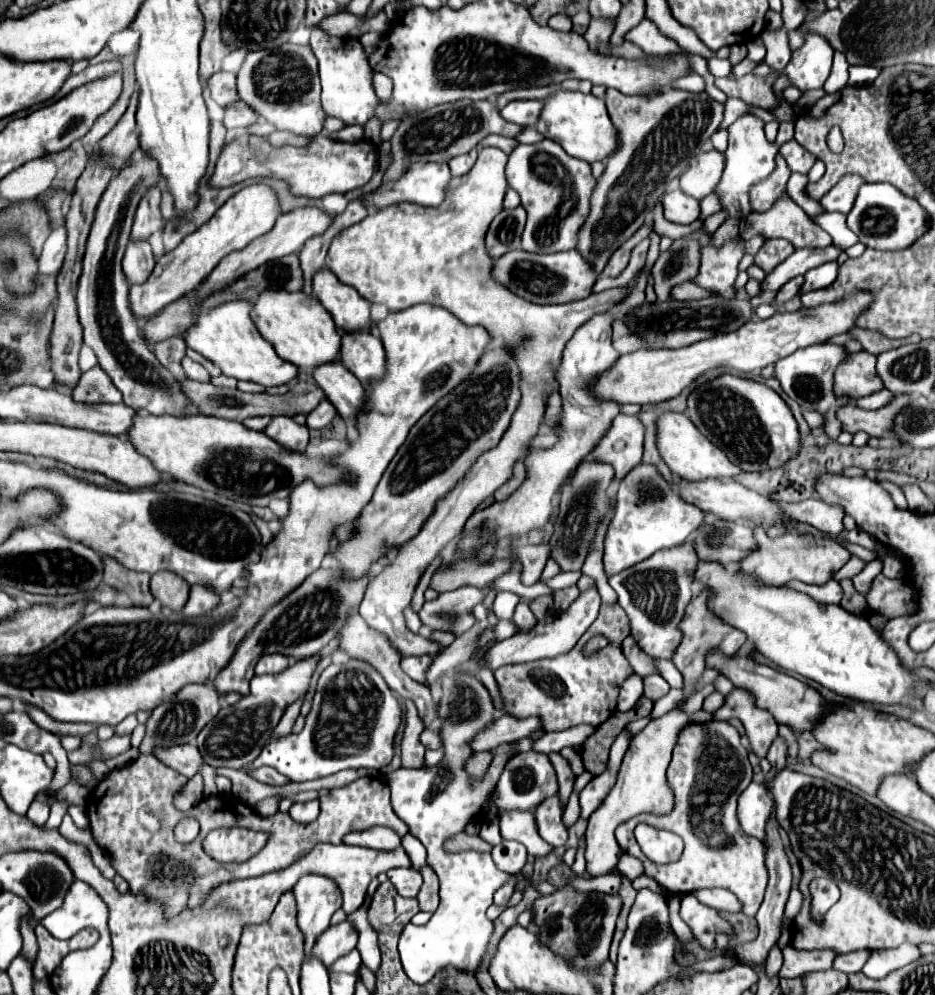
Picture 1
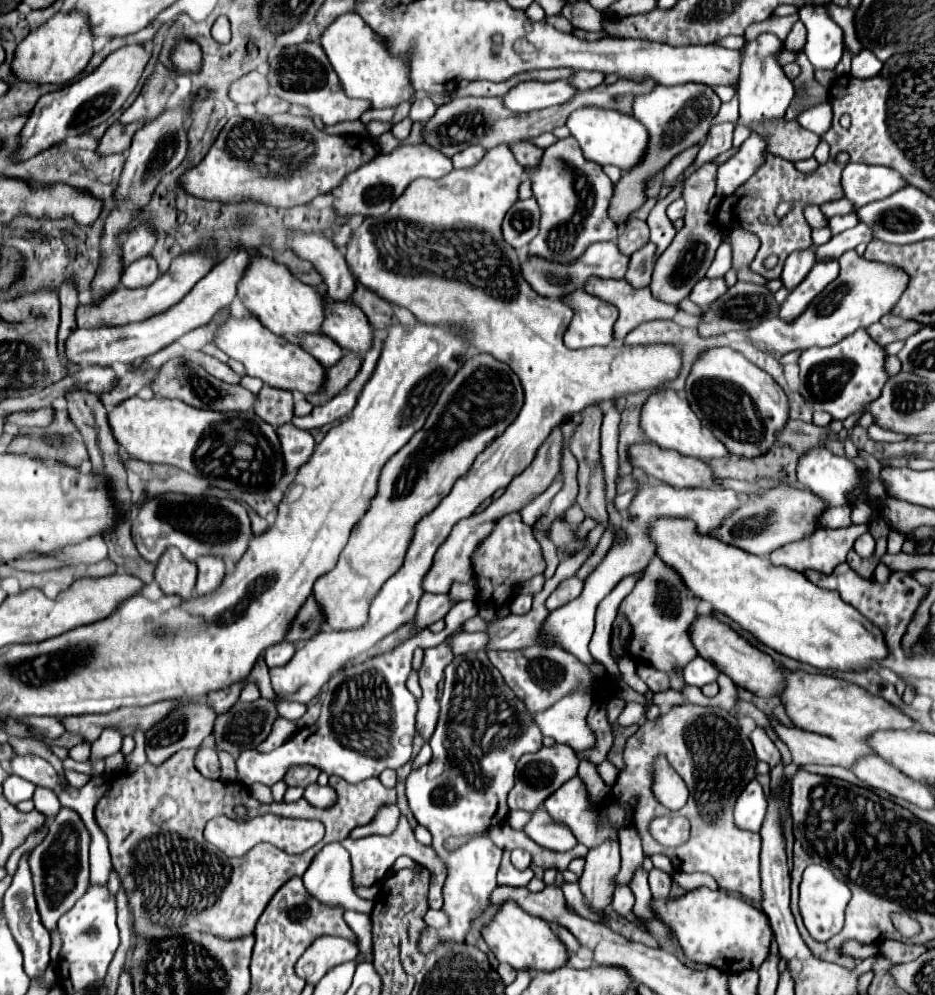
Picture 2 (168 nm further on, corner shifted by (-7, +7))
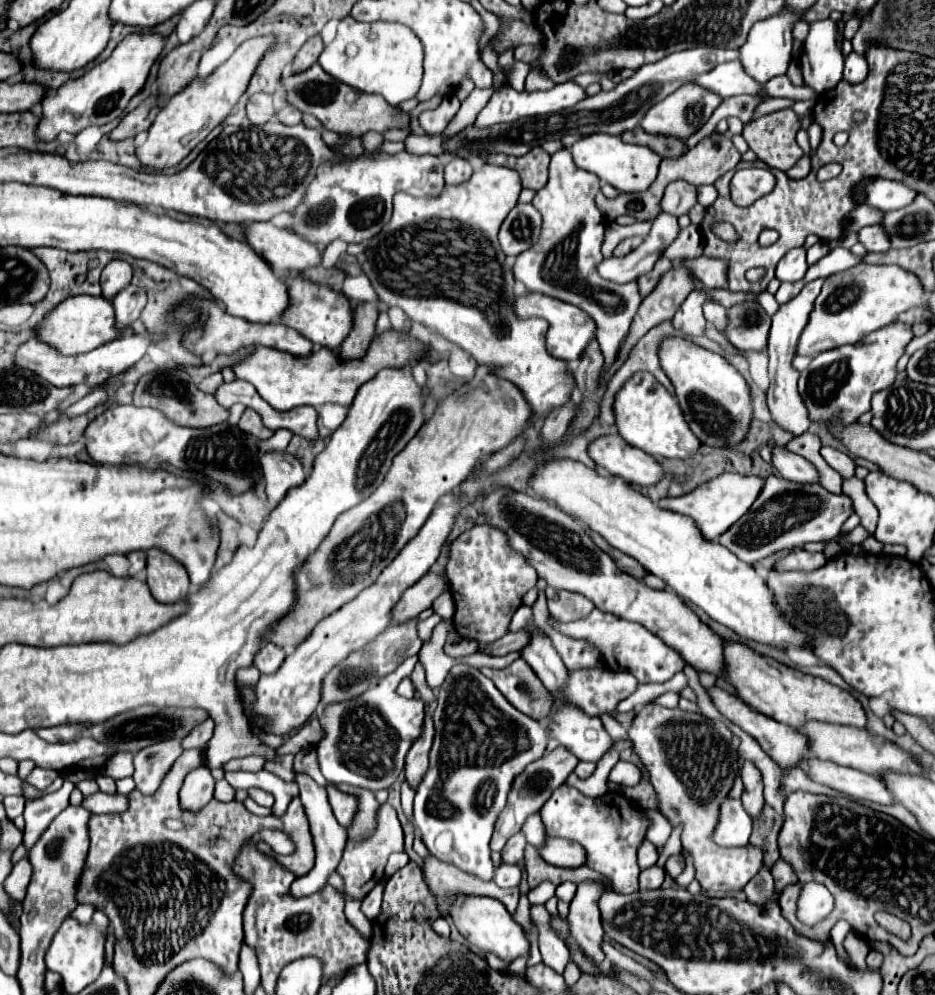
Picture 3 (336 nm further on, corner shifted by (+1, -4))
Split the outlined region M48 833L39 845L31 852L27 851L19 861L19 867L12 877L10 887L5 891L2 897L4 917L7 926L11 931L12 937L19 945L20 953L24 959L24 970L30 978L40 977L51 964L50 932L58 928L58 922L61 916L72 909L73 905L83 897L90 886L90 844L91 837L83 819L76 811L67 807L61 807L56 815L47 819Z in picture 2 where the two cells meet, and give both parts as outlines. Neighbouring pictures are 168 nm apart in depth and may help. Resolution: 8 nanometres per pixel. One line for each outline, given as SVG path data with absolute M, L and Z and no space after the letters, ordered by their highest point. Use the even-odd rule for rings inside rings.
M61 807L56 815L47 819L48 833L30 852L28 866L32 873L34 896L43 926L52 932L58 928L61 916L72 909L90 886L91 837L83 819L76 811Z
M27 851L19 861L19 867L17 867L17 871L15 871L15 875L12 877L12 883L5 891L4 897L2 897L3 910L1 913L6 918L12 937L19 945L20 953L24 959L25 973L30 978L38 978L46 971L48 965L51 964L51 936L50 931L47 931L47 928L43 926L37 910L28 857L30 857L30 851Z

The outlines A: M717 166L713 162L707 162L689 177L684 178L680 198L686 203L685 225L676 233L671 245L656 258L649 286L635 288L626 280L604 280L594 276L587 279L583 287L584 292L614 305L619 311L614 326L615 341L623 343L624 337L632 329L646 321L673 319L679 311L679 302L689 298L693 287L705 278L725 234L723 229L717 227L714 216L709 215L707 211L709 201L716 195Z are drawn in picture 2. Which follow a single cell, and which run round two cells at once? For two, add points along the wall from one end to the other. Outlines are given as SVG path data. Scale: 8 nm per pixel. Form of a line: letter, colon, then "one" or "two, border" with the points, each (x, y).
A: two, border (648, 286), (656, 299), (676, 305)

